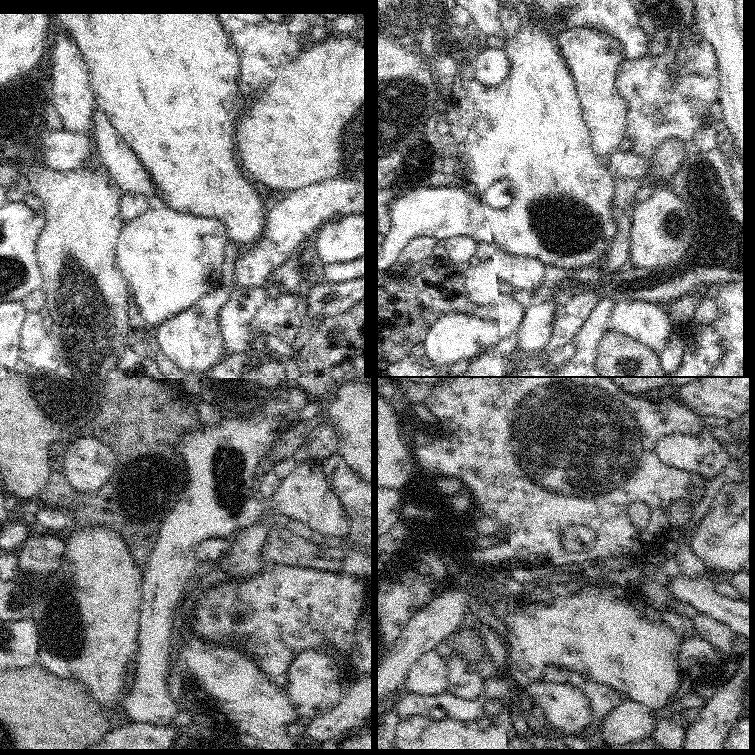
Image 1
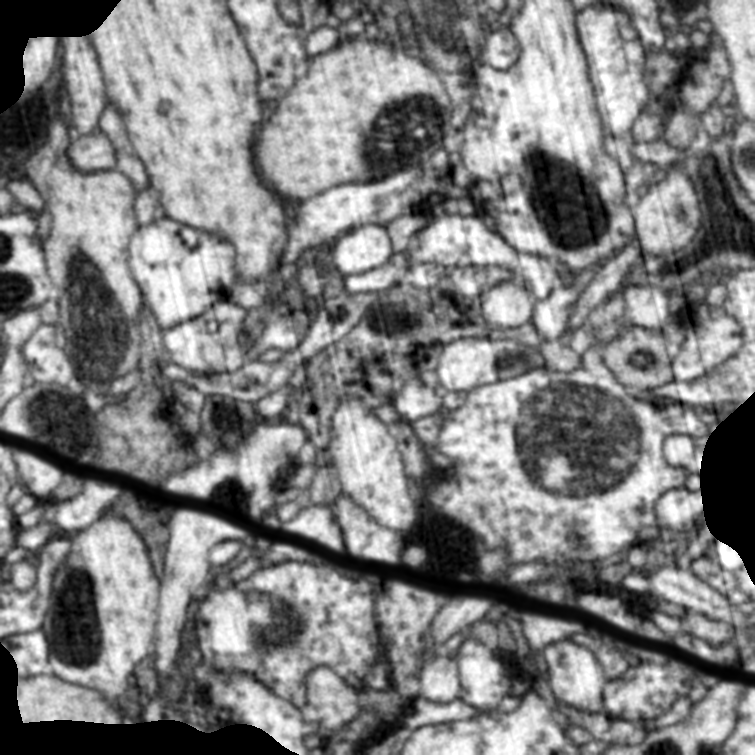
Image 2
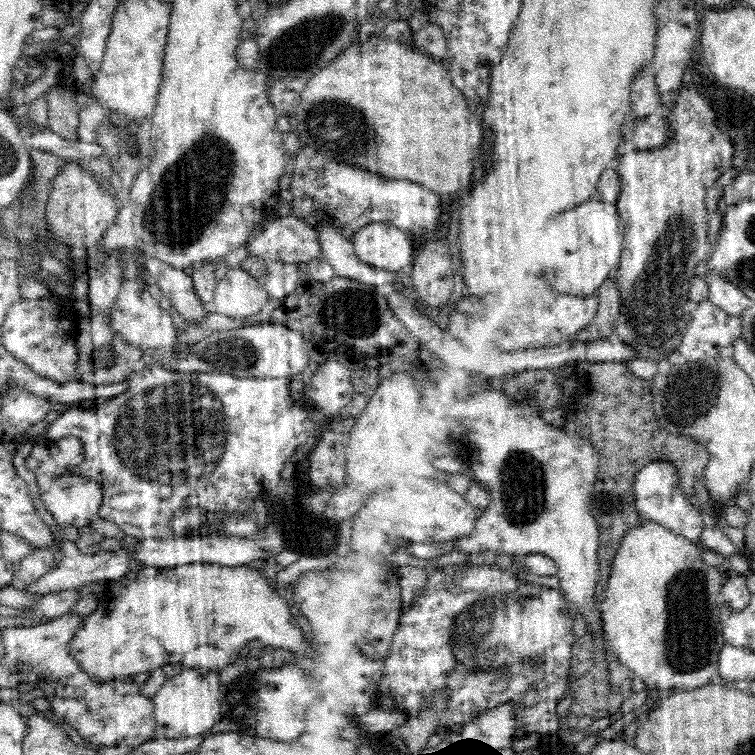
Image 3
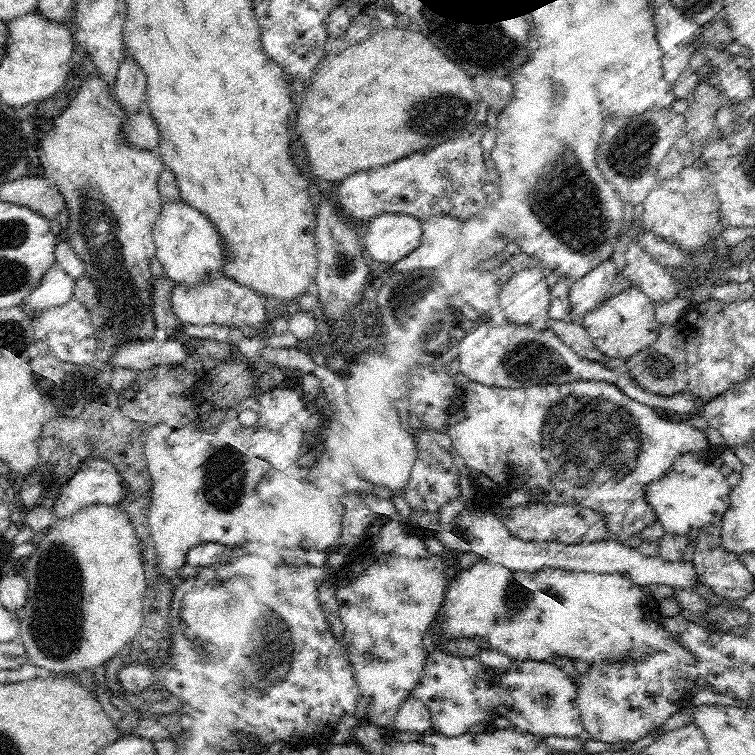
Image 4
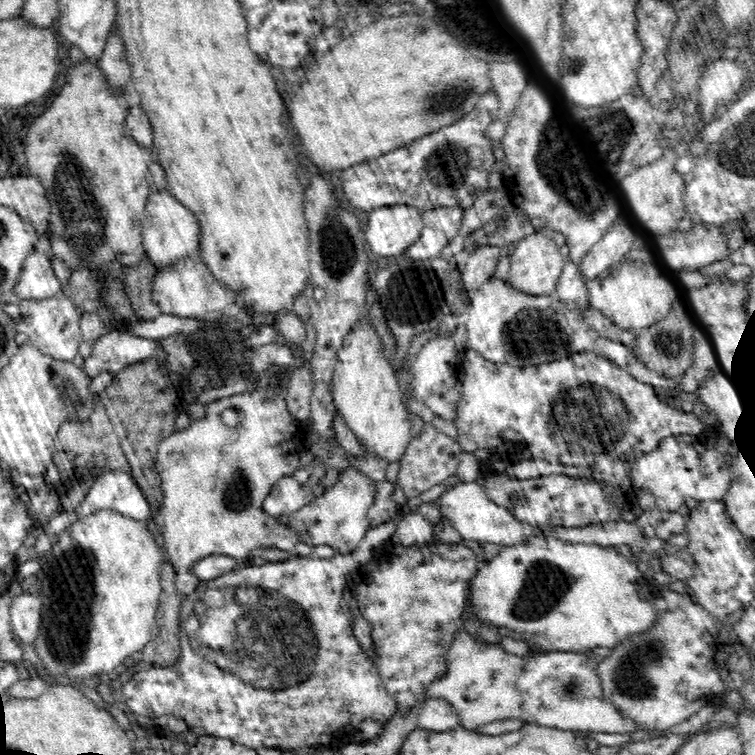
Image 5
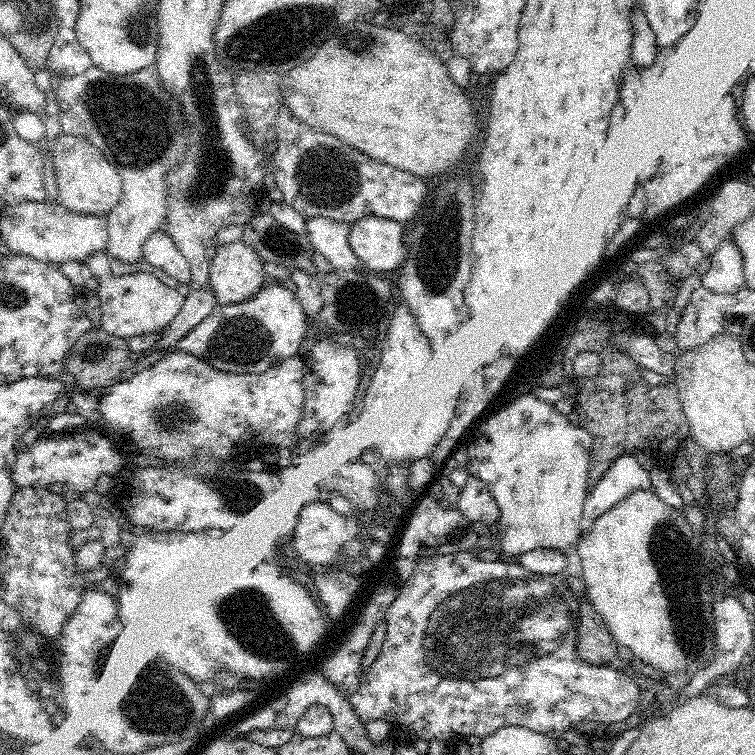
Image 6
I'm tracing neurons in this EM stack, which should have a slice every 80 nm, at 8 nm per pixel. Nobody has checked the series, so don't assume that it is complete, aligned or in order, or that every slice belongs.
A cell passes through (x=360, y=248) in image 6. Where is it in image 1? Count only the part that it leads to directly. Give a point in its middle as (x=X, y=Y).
(x=346, y=239)

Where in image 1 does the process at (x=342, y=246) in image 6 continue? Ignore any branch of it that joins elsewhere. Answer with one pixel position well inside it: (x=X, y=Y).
(x=337, y=274)

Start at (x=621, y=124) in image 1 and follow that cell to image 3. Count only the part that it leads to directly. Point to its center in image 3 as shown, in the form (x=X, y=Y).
(x=132, y=70)

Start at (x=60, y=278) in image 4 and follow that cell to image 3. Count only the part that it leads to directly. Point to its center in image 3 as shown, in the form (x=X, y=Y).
(x=732, y=302)

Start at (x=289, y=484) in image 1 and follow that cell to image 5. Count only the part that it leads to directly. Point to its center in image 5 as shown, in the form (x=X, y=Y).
(x=338, y=519)

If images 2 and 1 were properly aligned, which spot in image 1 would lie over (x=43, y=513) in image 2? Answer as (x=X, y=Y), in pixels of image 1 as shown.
(x=28, y=511)

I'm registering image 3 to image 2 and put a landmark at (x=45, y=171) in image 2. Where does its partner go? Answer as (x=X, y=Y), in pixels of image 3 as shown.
(x=709, y=156)

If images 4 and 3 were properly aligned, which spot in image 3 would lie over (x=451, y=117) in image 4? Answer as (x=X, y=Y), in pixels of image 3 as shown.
(x=319, y=126)

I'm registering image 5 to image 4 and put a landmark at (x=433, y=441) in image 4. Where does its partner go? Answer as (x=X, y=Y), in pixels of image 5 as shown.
(x=431, y=420)

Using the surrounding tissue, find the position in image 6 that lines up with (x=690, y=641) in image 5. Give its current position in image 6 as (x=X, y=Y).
(x=81, y=651)

